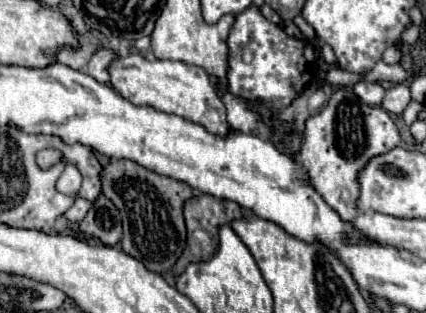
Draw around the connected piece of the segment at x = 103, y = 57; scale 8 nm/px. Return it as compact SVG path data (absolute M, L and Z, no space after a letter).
M101 47L101 49L91 57L91 61L89 61L89 65L87 65L87 73L89 73L91 77L95 77L95 81L99 81L99 83L109 83L109 71L107 71L107 67L109 67L109 63L111 63L115 57L117 57L117 53L115 53L113 49Z

